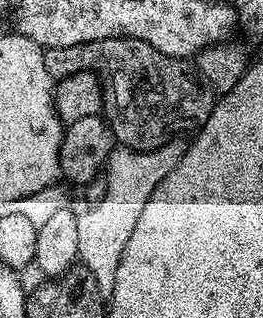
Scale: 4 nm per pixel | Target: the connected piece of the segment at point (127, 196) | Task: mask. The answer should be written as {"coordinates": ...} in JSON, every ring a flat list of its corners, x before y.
{"coordinates":[[184,140,169,141,163,147,152,149,146,153,136,153,134,149,114,148,103,173,105,194,96,203,90,204,85,214,77,218,79,241,78,258,91,275,95,275,95,283,102,294,113,292,115,271,119,267,119,259,123,255,123,247,127,247,127,239,131,239,131,231,135,231,135,223,139,223,139,214,147,207,147,199,175,171,175,167,183,159,187,148]]}

